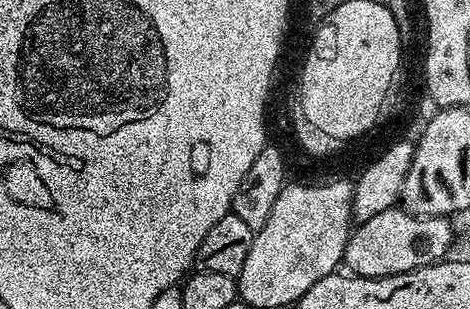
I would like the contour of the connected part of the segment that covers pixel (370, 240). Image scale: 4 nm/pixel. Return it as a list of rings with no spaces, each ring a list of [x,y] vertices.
[[[401,207],[380,211],[380,215],[372,215],[372,219],[361,222],[351,232],[346,244],[345,268],[355,277],[391,277],[425,265],[432,265],[449,254],[446,252],[454,241],[454,229],[450,224],[451,222],[445,217],[417,217]]]

